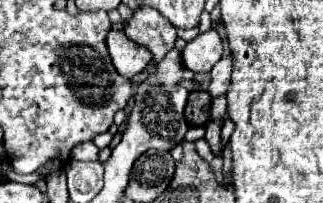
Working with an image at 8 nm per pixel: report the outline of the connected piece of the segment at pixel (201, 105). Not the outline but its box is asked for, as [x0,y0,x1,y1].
[186,90,212,126]

